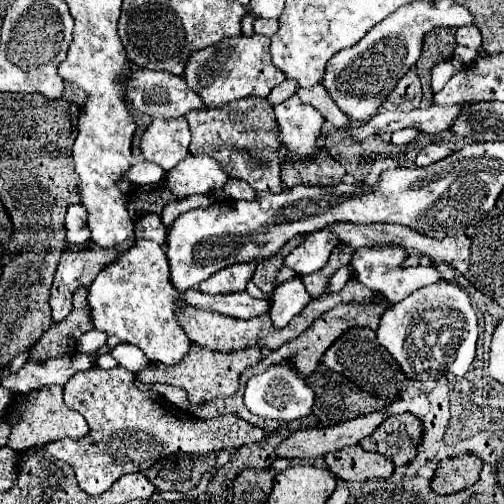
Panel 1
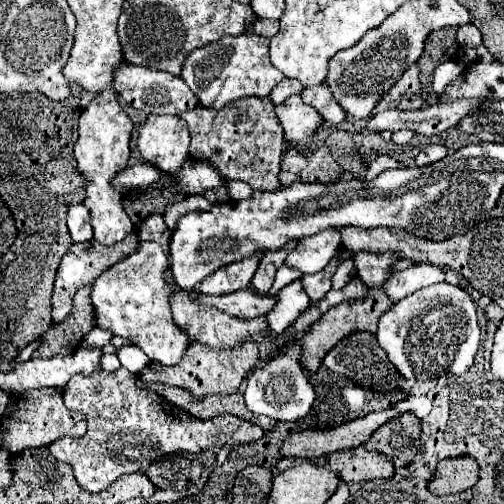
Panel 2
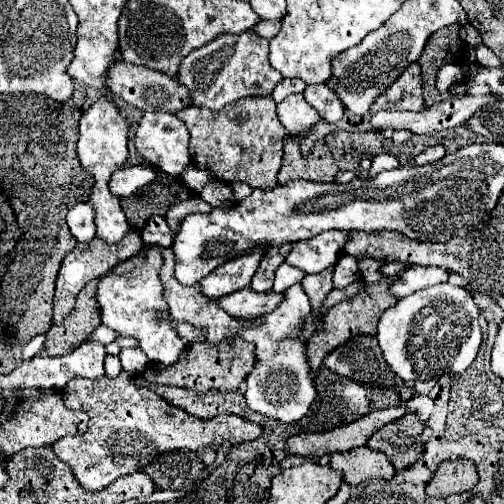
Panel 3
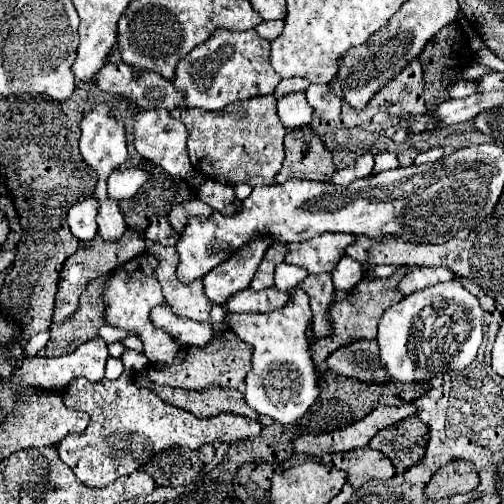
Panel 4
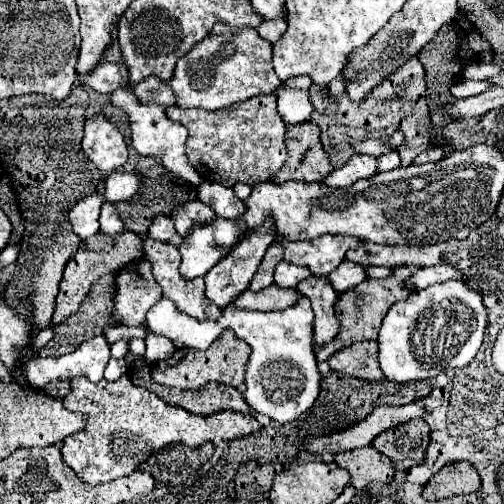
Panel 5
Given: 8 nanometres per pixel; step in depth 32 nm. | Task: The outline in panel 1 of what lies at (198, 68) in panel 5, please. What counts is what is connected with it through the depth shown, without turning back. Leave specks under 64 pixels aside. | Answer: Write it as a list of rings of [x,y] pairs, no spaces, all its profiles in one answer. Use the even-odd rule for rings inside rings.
[[[258,34],[234,36],[214,46],[202,48],[200,52],[194,52],[194,56],[186,64],[184,78],[186,84],[200,94],[206,108],[220,108],[246,96],[266,98],[274,86],[286,80],[284,72],[276,70],[270,60],[270,38]]]

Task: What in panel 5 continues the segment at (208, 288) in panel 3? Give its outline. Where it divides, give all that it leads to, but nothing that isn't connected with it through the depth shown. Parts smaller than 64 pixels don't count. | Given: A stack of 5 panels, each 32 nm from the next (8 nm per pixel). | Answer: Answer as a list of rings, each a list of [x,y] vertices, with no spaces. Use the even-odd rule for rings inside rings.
[[[268,220],[264,224],[264,228],[260,228],[260,232],[252,232],[252,236],[248,240],[244,240],[244,244],[240,244],[240,248],[236,248],[236,252],[232,252],[232,256],[226,256],[224,260],[220,260],[220,264],[216,264],[216,268],[212,268],[212,272],[208,272],[208,276],[204,276],[206,282],[206,296],[218,306],[218,308],[226,308],[234,296],[238,296],[240,292],[244,292],[254,276],[254,272],[258,270],[266,248],[274,242],[274,232],[272,232],[272,222]]]

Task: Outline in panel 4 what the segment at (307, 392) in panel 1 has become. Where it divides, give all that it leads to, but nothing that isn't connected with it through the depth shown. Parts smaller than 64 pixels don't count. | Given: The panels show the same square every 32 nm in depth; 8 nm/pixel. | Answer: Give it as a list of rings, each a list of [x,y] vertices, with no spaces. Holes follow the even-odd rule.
[[[282,306],[270,314],[228,314],[236,336],[254,346],[252,370],[246,374],[246,404],[282,424],[300,420],[318,396],[318,374],[310,360],[310,340],[306,338],[310,318],[310,308],[300,306]]]

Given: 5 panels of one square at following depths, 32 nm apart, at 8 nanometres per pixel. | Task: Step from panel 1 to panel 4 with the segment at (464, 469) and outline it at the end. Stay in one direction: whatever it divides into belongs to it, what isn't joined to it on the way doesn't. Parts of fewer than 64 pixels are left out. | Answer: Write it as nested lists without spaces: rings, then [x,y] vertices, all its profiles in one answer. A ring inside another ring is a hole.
[[[454,460],[438,468],[438,472],[432,476],[432,480],[426,484],[424,494],[432,500],[448,498],[454,494],[470,492],[478,486],[478,474],[474,470],[474,464],[468,460]]]

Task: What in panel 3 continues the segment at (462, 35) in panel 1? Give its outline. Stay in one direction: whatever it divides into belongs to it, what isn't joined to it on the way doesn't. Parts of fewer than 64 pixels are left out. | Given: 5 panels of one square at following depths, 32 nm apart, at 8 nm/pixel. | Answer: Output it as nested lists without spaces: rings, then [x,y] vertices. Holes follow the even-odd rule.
[[[466,24],[466,26],[460,28],[460,40],[462,40],[466,46],[474,48],[476,44],[480,44],[481,36],[472,24]]]

